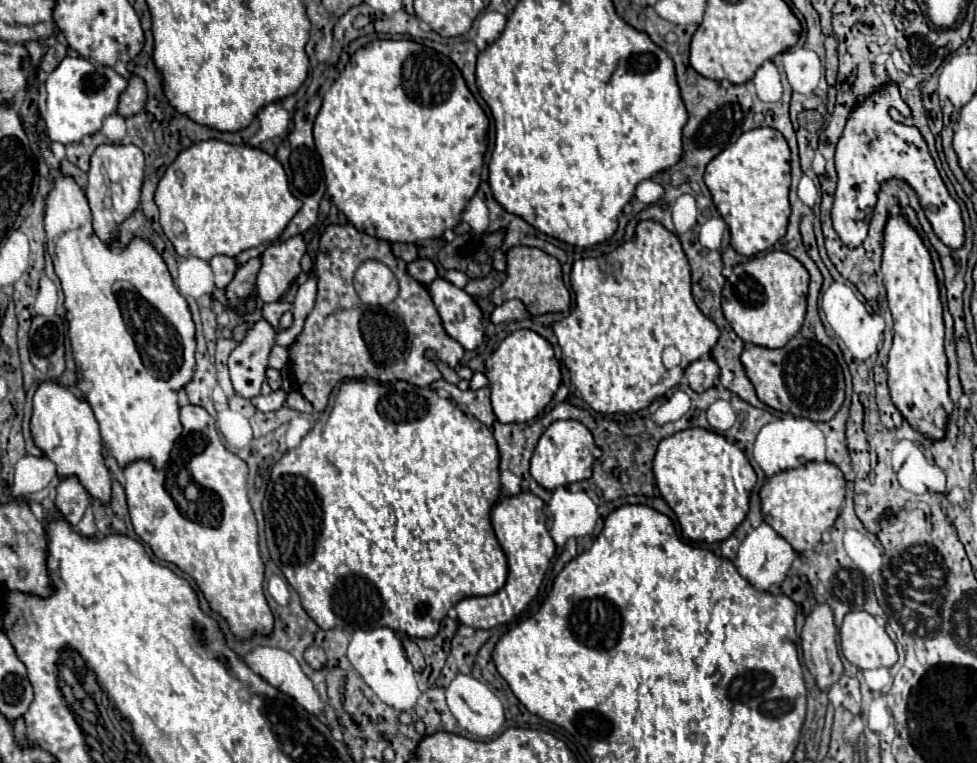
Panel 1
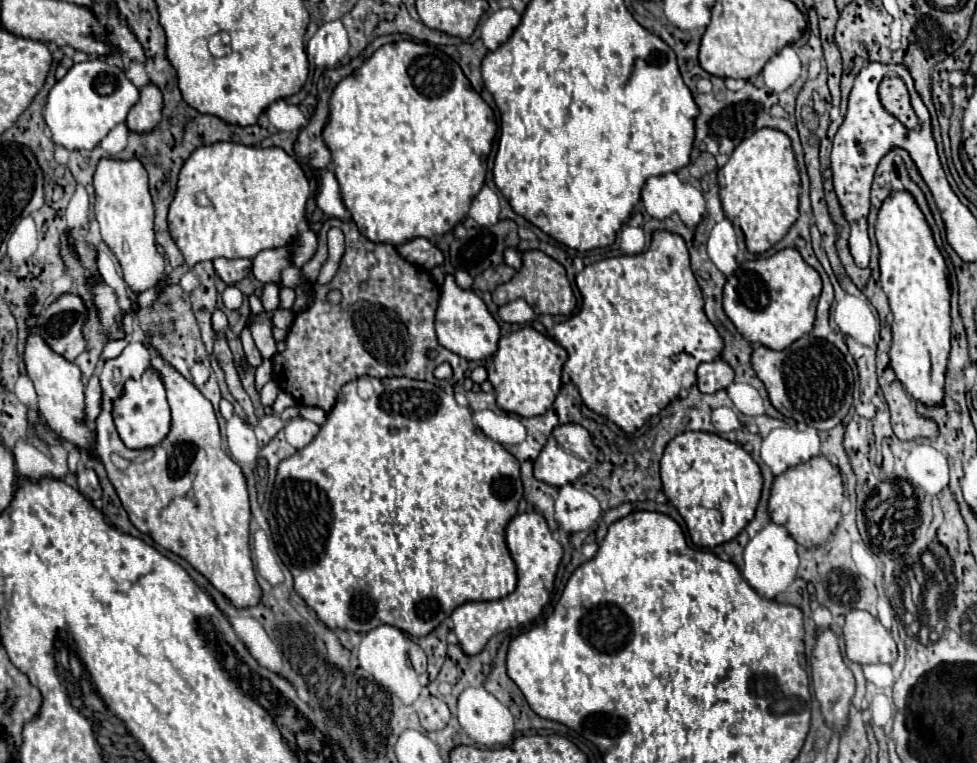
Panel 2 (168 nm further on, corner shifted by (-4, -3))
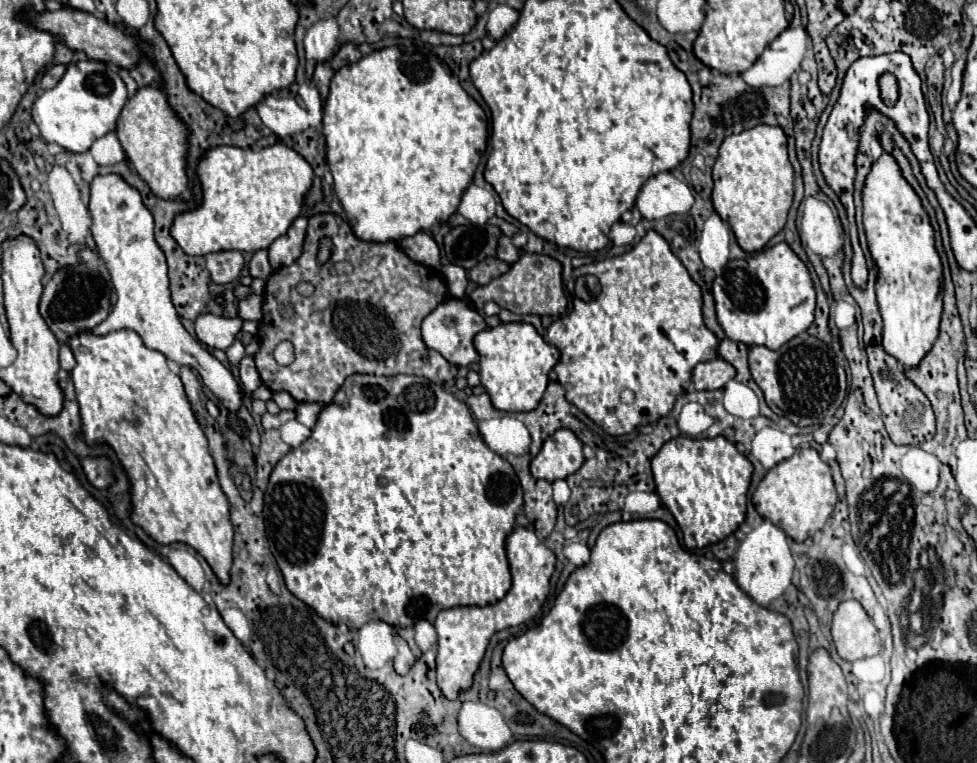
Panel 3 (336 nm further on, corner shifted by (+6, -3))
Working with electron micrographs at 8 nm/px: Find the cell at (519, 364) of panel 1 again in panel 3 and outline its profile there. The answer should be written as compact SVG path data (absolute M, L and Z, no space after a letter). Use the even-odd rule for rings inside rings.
M510 322L482 330L474 338L474 346L480 356L480 382L494 408L504 412L530 412L540 404L548 384L548 372L560 360L560 352L556 346L544 342L532 324Z

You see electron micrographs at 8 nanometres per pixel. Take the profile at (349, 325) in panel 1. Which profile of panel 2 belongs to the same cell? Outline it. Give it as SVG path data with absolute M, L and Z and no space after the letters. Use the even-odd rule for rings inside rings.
M328 218L318 232L318 240L318 252L302 266L302 276L310 284L312 304L296 312L288 328L286 350L272 356L272 378L284 392L294 396L298 404L330 412L340 388L366 374L376 378L406 376L444 386L456 384L464 378L468 362L442 348L436 340L434 312L438 308L440 284L428 270L404 260L392 244L370 242L358 232L354 222ZM332 226L342 228L346 236L346 252L334 280L322 286L316 278L328 256L326 232ZM334 288L344 296L338 306L332 306L326 300L326 294ZM428 350L434 350L436 358L430 358ZM442 362L448 362L454 370L454 376L444 382L436 380L432 374Z

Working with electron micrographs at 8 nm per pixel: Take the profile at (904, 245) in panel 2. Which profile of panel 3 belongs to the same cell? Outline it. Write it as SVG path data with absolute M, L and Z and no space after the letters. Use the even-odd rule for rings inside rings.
M884 154L872 166L862 200L866 238L872 260L878 268L876 296L884 320L882 346L886 354L894 356L906 370L912 370L926 358L940 334L942 280L940 272L930 266L930 262L940 262L934 248L934 230L920 198L904 180L896 160L890 154Z

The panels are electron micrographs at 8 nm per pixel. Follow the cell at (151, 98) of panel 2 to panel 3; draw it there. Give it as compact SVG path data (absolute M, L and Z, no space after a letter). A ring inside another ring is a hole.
M142 86L126 102L116 124L118 140L134 170L148 182L160 198L190 198L186 180L186 136L188 128L168 108L166 96L158 86Z

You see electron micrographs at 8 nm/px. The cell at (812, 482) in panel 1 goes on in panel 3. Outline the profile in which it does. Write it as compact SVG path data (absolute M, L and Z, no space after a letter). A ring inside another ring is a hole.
M798 448L792 460L772 468L762 478L752 496L752 504L756 506L758 514L766 520L772 520L772 524L776 524L796 542L804 542L824 528L826 520L832 516L836 500L838 496L834 490L830 466L822 462L820 454L812 448Z

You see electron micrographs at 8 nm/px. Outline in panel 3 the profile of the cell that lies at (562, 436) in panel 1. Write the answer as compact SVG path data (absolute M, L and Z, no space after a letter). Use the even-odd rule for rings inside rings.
M560 428L544 440L540 452L530 462L530 472L534 478L554 482L578 472L582 464L582 442L572 430Z

